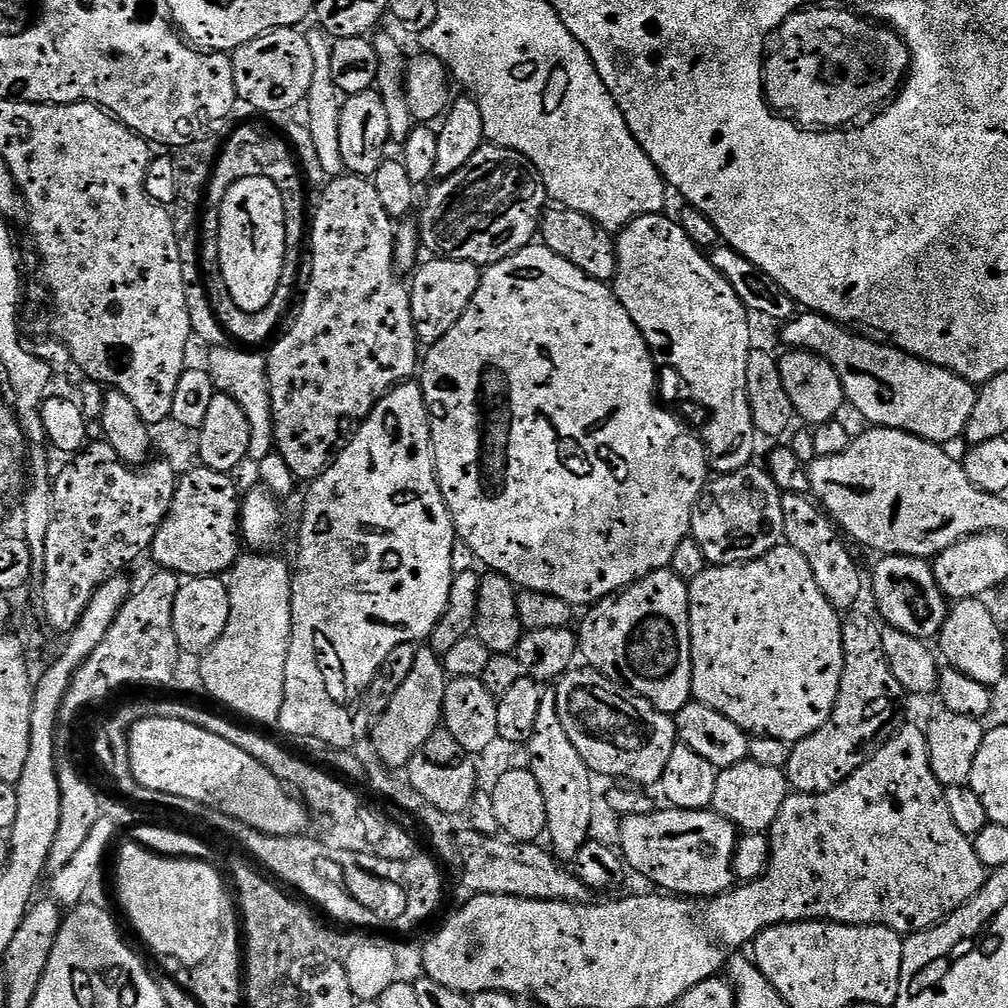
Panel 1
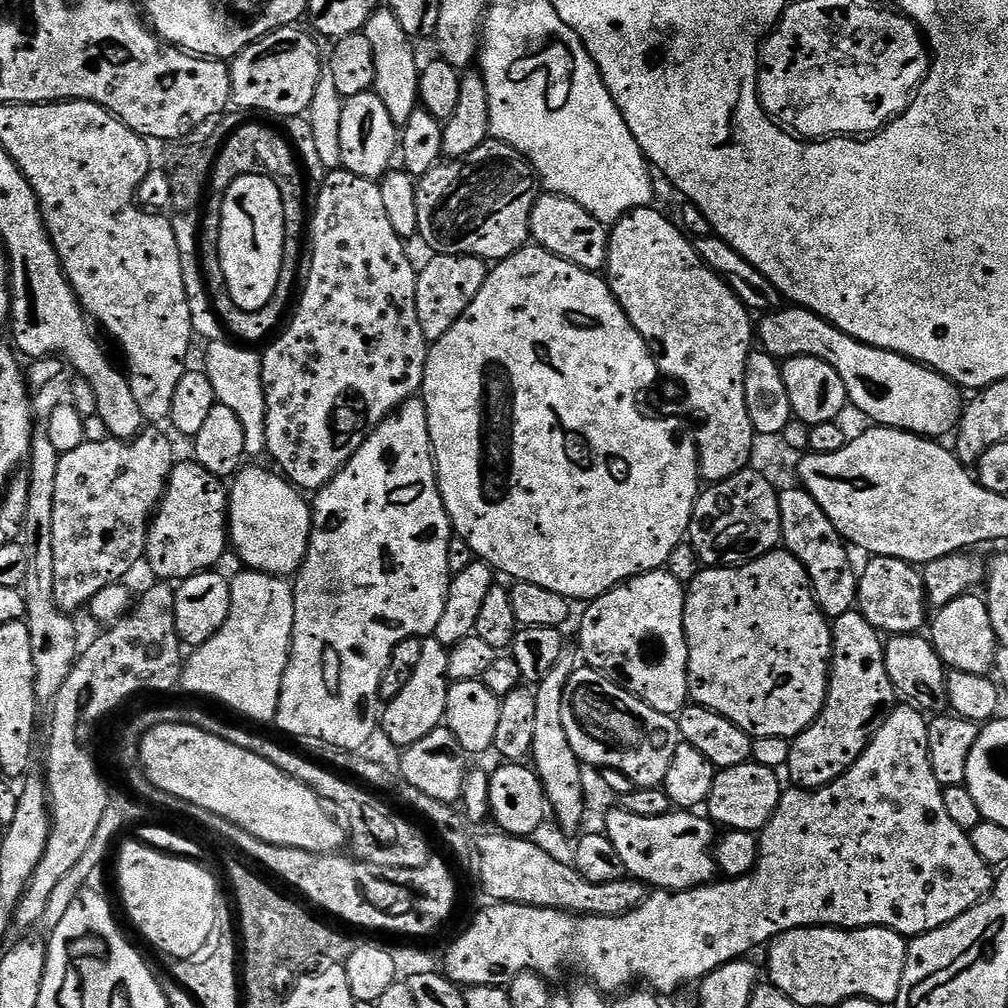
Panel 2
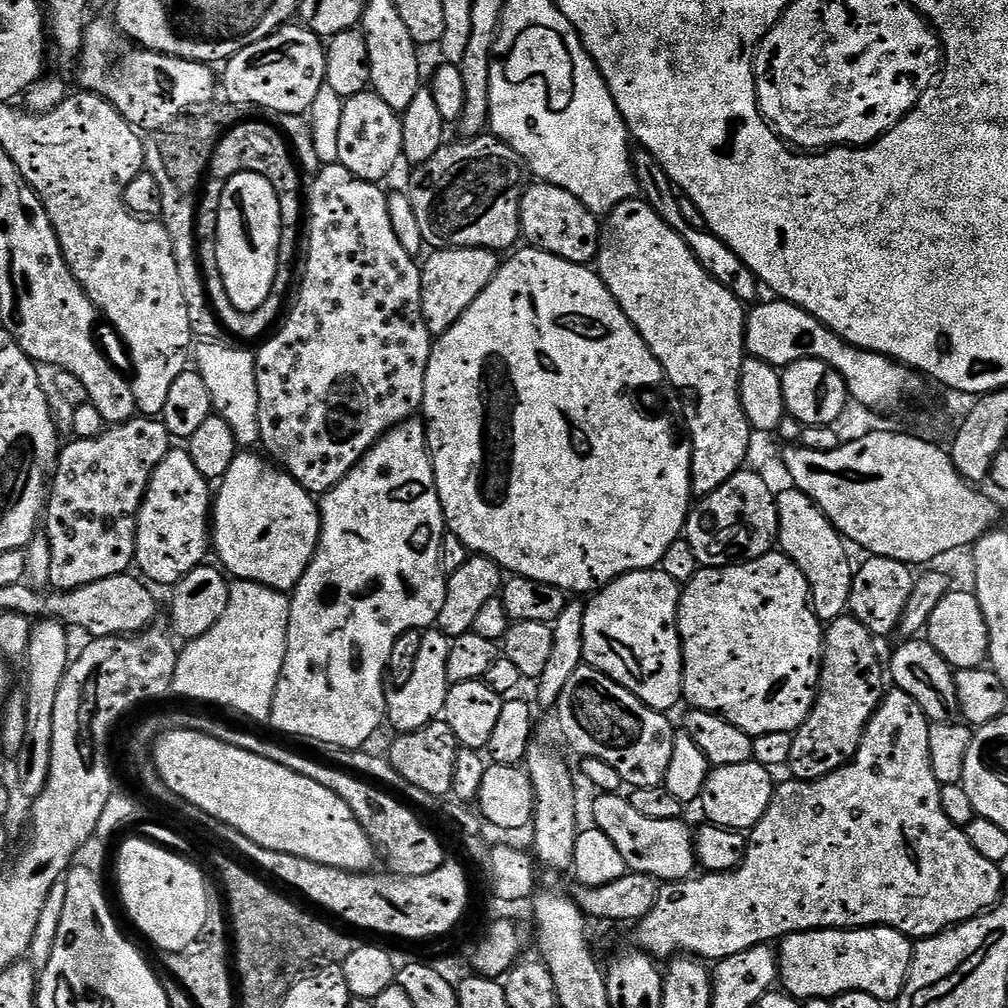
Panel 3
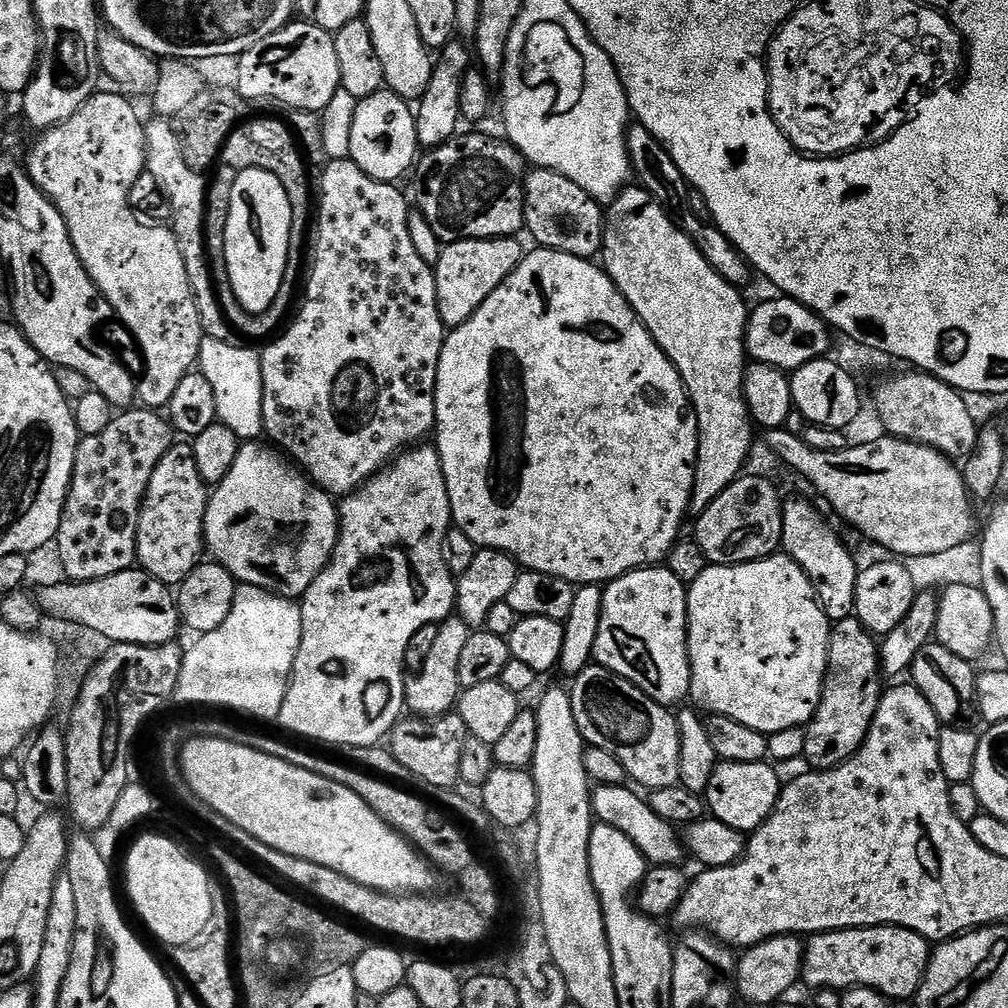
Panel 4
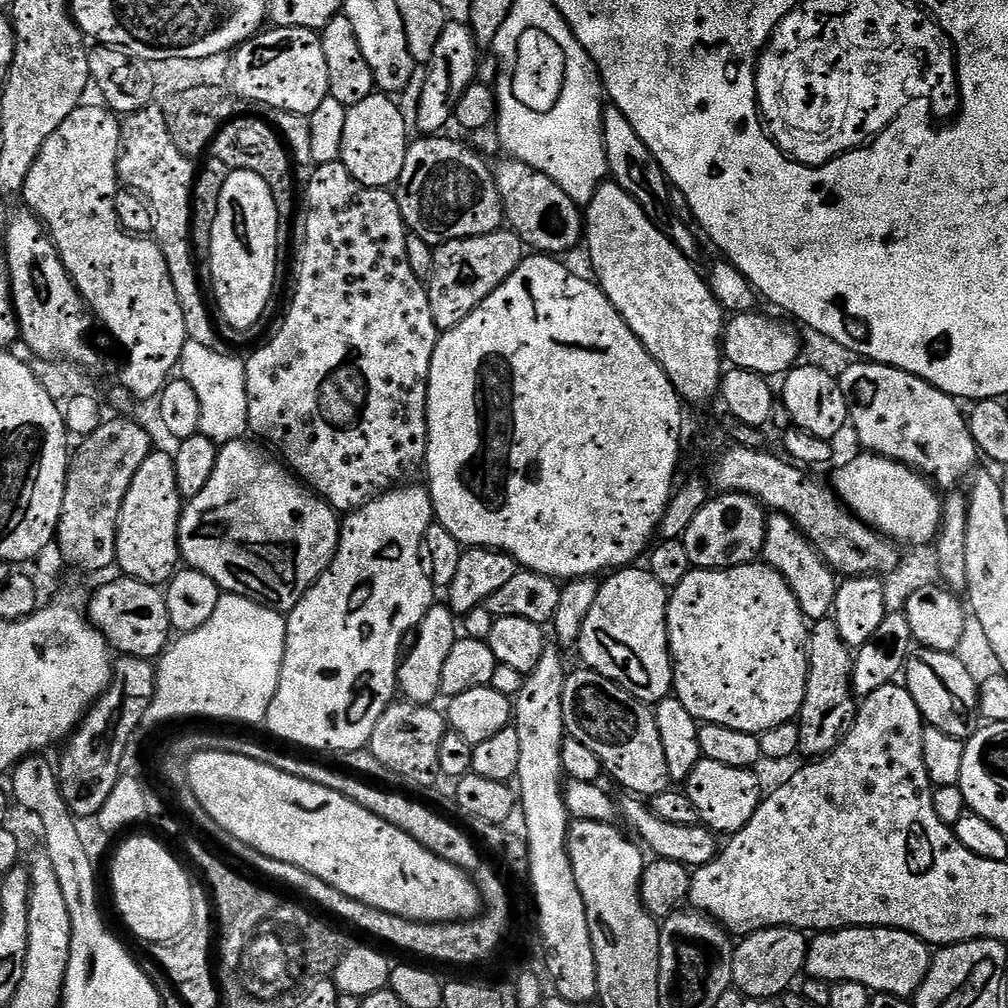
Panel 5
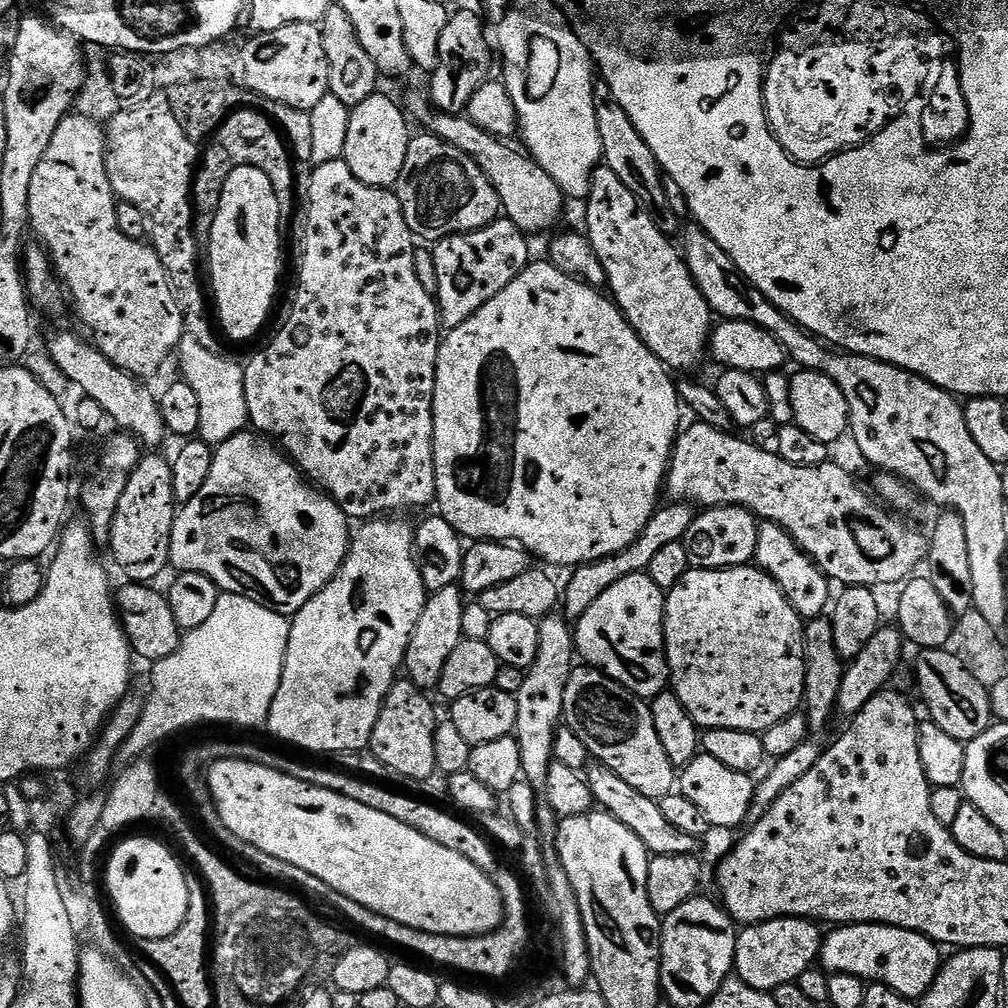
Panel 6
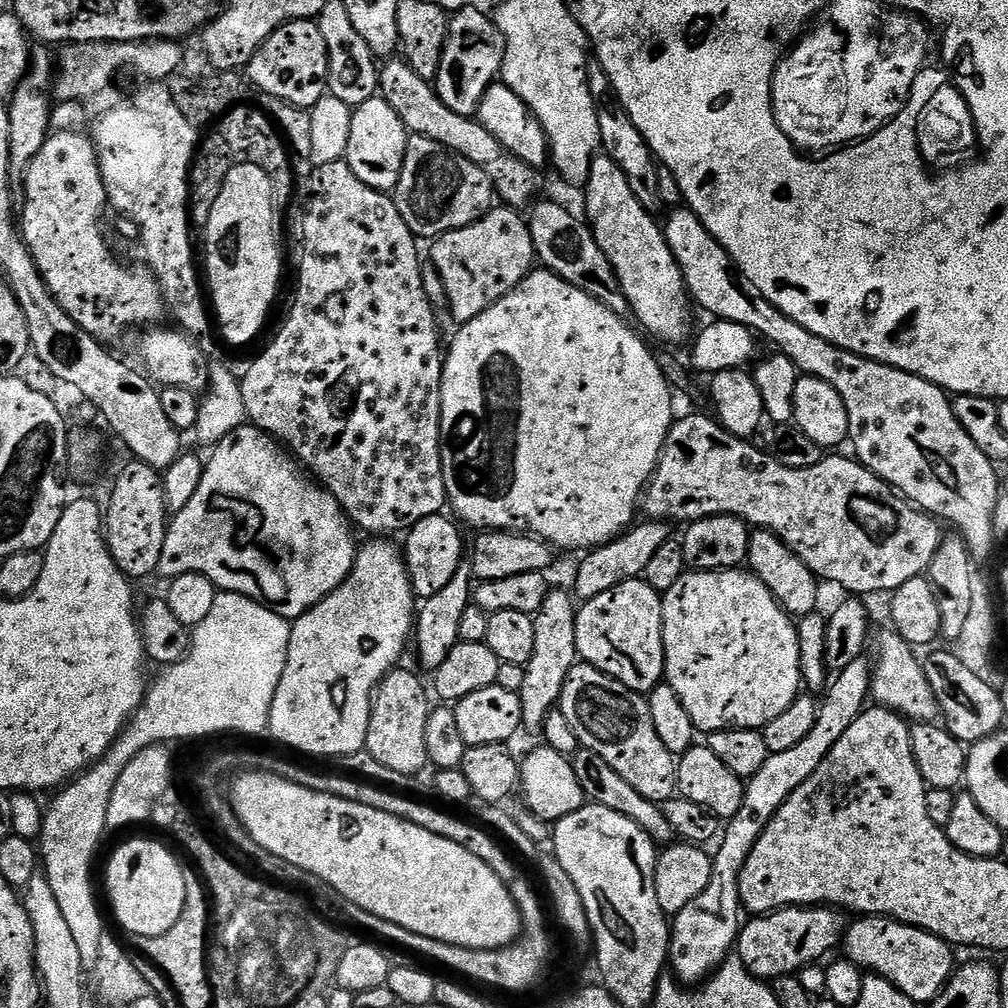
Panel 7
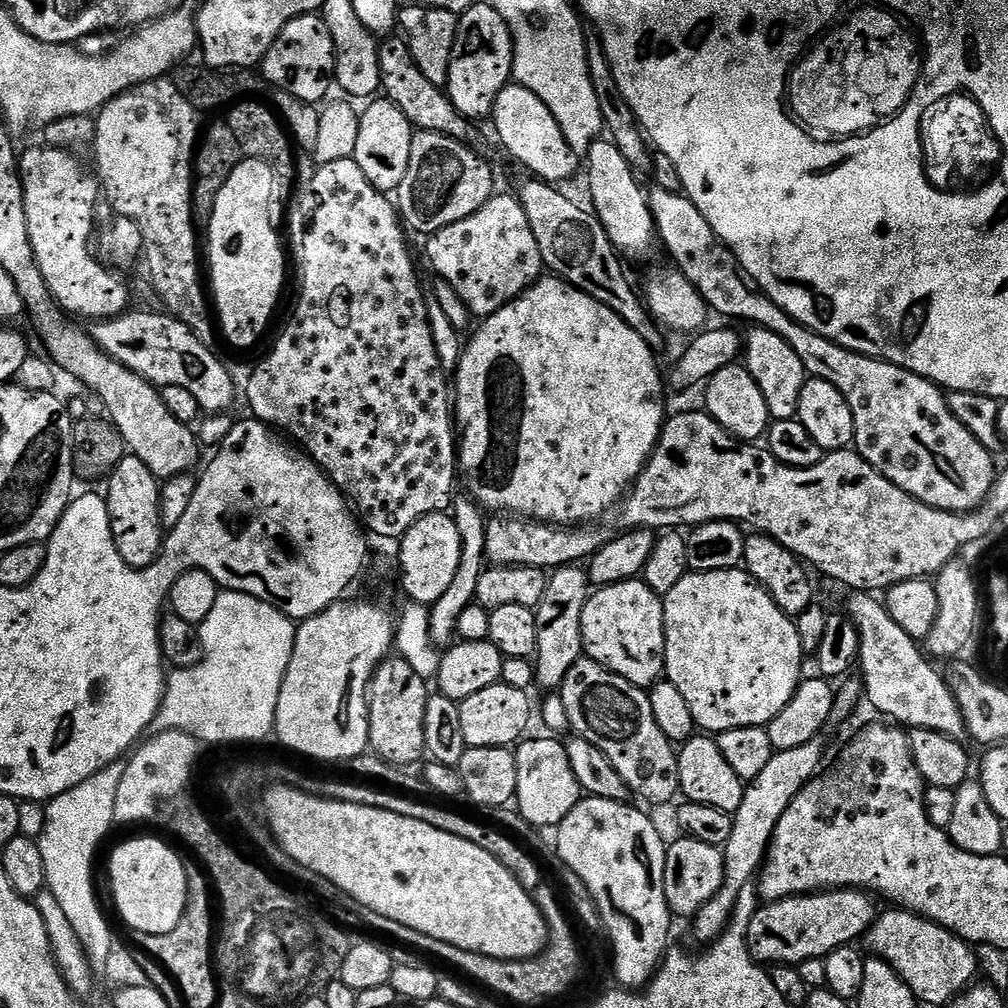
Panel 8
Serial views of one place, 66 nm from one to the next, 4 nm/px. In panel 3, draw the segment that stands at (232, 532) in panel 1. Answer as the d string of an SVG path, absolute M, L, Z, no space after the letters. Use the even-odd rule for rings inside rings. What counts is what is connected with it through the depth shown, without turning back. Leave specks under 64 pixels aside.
M186 450L176 451L169 451L167 458L152 472L152 481L148 483L148 492L136 519L134 564L144 571L143 579L153 585L179 584L205 563L204 555L208 552L208 544L210 546L213 489L198 466L192 464L192 455Z

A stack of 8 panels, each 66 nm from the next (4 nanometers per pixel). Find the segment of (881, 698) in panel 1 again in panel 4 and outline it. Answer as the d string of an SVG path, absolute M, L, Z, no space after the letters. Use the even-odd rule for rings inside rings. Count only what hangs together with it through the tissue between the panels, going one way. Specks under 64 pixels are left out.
M855 618L837 620L831 627L826 650L828 666L832 668L832 680L827 684L825 681L818 707L804 732L802 756L808 759L807 767L812 770L834 768L855 755L864 743L864 735L868 733L868 727L876 715L876 705L881 695L876 685L878 644L872 633Z

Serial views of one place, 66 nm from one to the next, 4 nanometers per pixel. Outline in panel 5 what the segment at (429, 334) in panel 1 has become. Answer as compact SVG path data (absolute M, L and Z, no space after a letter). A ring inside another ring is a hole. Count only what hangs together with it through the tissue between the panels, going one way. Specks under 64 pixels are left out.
M511 230L443 241L439 247L432 254L430 295L434 318L444 326L461 324L497 286L518 270L526 255L526 245L519 234Z

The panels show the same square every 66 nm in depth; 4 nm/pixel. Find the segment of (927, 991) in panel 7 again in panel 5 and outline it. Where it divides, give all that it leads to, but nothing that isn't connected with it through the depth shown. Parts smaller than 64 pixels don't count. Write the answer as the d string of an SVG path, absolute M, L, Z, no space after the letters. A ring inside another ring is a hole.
M837 928L835 932L822 932L813 937L808 945L804 972L814 980L849 980L866 986L872 994L912 998L928 974L929 945L897 928Z

